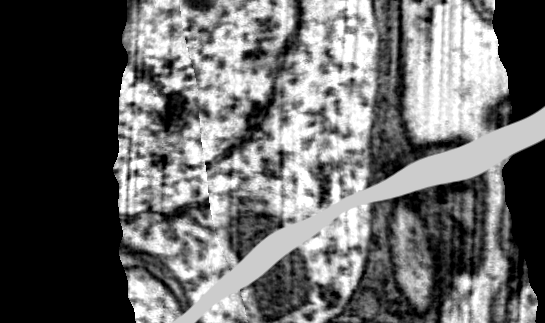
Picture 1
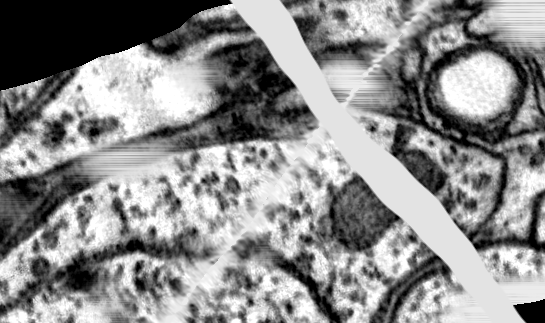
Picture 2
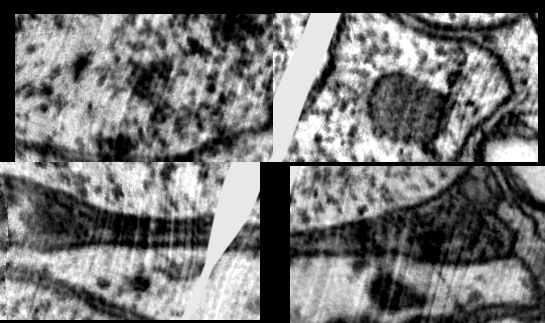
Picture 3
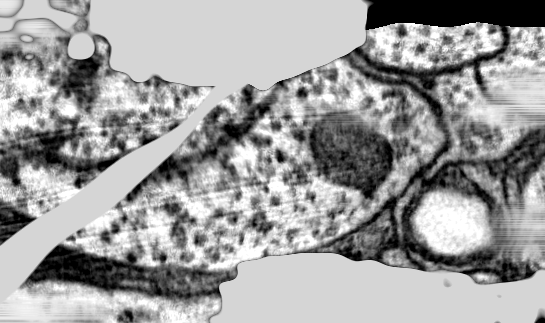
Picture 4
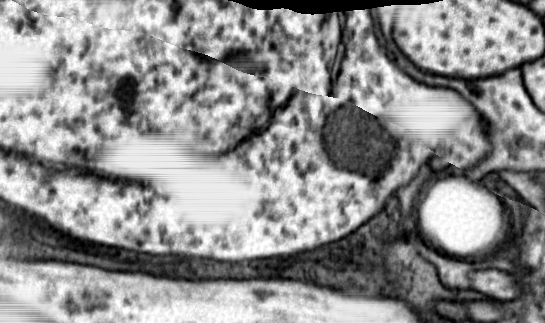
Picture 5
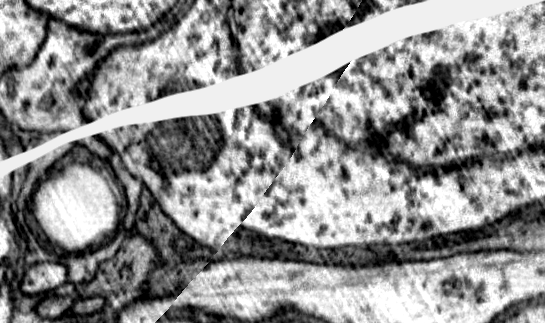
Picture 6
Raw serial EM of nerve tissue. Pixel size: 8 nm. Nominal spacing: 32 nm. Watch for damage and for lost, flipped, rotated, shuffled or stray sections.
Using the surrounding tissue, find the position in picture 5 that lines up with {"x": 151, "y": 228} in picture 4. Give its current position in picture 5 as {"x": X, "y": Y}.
{"x": 162, "y": 214}

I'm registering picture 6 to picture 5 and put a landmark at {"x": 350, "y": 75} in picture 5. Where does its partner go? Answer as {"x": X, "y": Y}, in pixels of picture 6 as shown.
{"x": 219, "y": 39}

